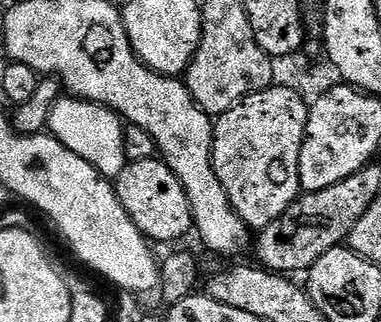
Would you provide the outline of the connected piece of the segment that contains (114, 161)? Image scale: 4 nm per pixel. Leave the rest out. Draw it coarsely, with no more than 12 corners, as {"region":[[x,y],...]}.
{"region":[[60,96],[47,129],[102,177],[128,159],[118,113]]}

